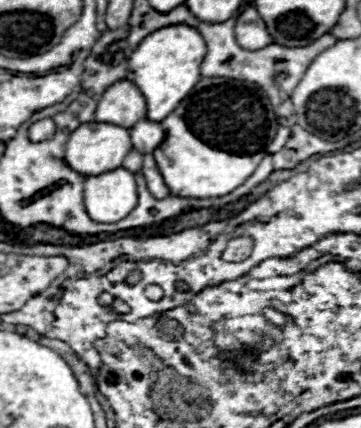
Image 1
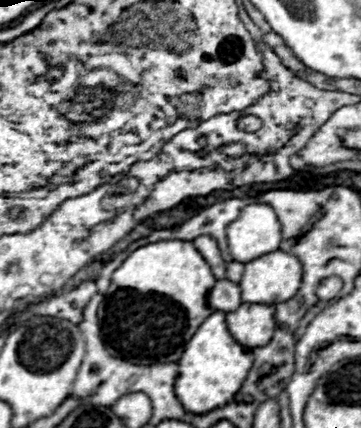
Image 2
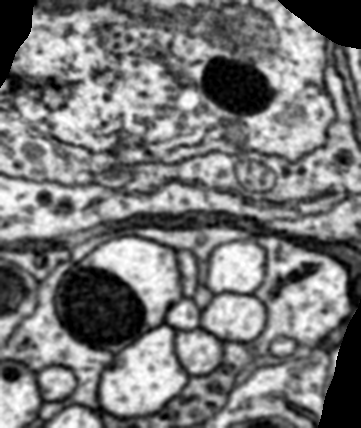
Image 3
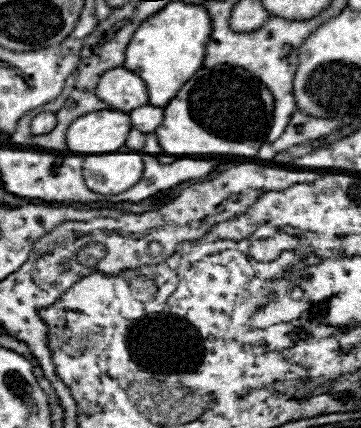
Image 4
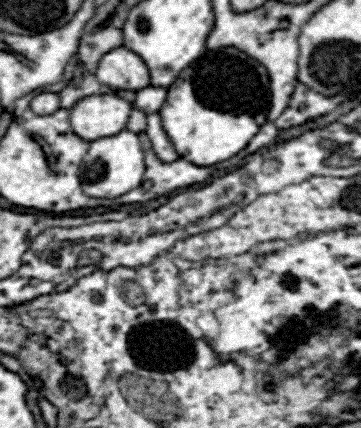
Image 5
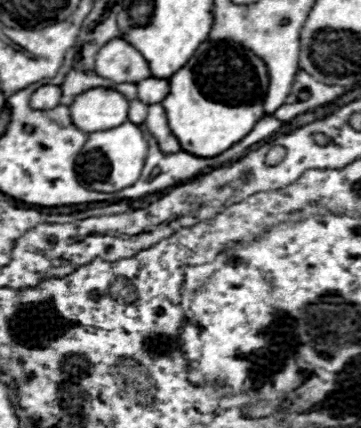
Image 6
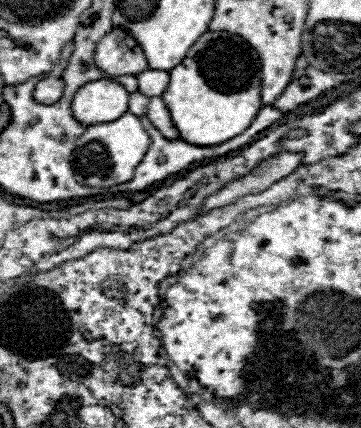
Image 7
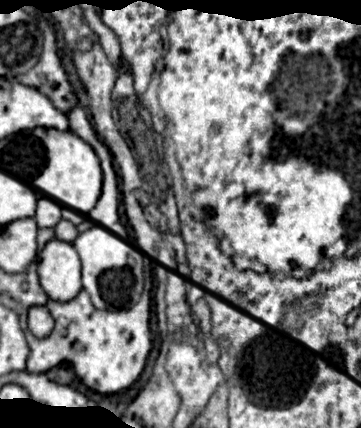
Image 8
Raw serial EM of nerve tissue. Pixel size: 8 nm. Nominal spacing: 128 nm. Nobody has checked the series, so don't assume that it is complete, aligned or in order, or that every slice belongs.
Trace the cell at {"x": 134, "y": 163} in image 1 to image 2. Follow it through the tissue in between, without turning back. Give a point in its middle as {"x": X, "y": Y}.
{"x": 234, "y": 269}

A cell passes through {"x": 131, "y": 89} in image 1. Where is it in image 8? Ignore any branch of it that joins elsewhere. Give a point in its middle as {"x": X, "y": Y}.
{"x": 14, "y": 249}

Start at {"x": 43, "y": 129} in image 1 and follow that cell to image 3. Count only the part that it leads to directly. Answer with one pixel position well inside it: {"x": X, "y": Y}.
{"x": 282, "y": 346}

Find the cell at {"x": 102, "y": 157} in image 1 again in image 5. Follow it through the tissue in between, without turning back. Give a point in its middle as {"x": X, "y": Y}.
{"x": 98, "y": 117}

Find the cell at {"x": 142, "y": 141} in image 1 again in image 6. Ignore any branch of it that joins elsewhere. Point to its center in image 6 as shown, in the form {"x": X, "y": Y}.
{"x": 154, "y": 91}

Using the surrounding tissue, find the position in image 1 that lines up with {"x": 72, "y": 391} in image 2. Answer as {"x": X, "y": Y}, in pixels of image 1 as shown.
{"x": 309, "y": 51}

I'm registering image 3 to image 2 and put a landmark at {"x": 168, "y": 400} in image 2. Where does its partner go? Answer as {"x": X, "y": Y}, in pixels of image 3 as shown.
{"x": 93, "y": 379}

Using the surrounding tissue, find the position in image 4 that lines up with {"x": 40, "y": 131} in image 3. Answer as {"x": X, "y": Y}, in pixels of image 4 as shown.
{"x": 340, "y": 244}

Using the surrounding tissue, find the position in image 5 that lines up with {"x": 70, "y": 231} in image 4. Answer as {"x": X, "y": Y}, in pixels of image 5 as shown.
{"x": 68, "y": 244}

